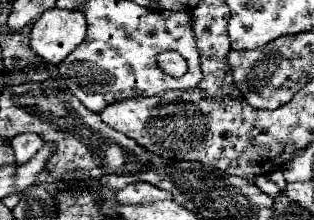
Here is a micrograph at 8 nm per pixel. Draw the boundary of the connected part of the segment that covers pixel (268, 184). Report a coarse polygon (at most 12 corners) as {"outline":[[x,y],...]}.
{"outline":[[266,177],[252,179],[260,191],[276,197],[280,193],[270,179]]}

